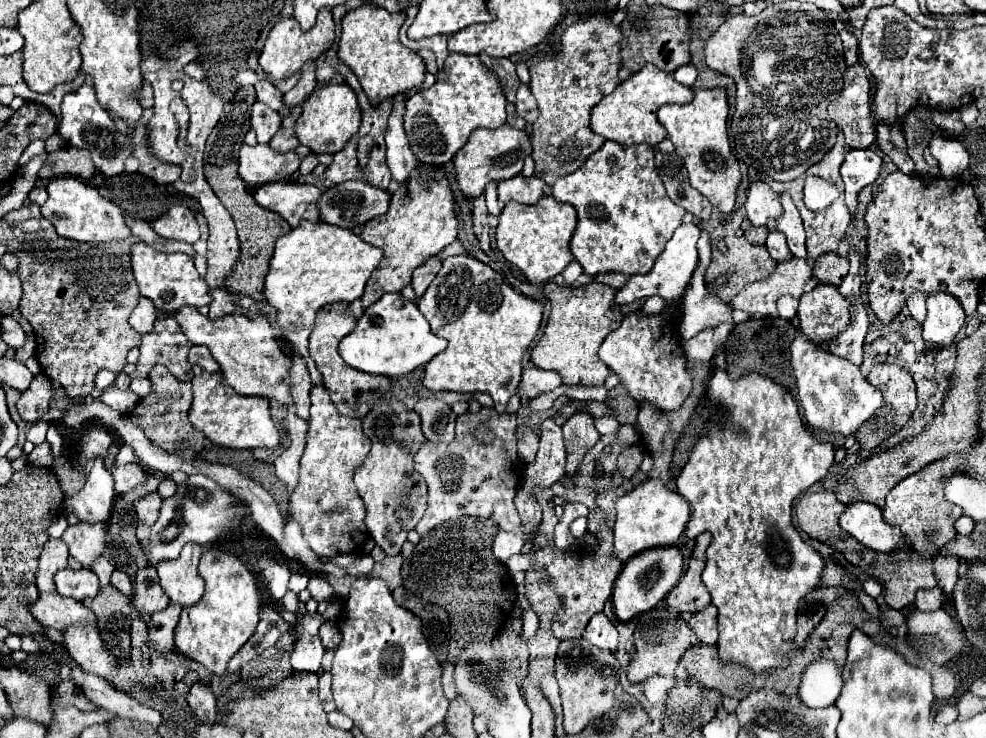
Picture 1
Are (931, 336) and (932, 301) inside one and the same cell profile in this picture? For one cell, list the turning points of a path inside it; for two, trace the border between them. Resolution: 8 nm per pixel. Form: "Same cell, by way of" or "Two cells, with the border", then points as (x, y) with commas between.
Same cell, by way of (932, 319)

